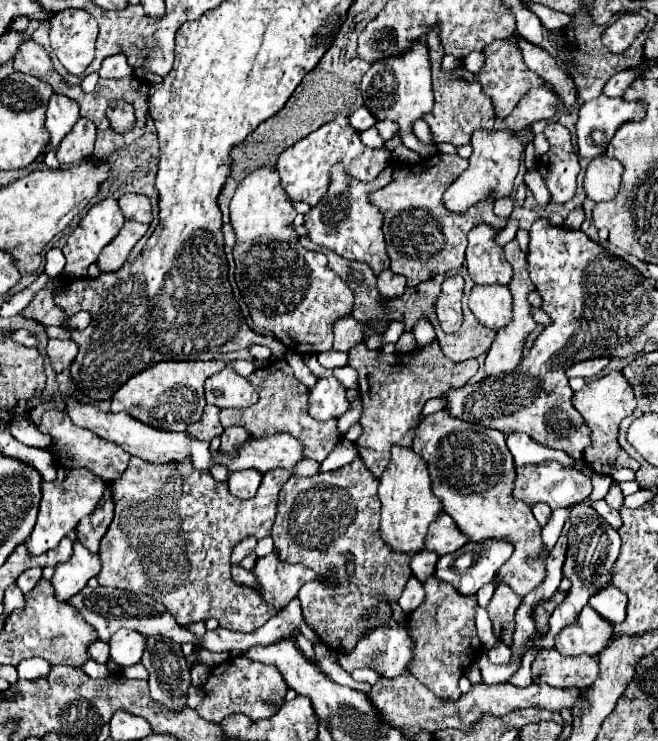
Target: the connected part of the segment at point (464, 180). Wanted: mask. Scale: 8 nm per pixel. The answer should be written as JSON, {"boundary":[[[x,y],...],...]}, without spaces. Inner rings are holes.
{"boundary":[[[476,131],[470,145],[472,145],[472,155],[470,155],[470,165],[468,169],[446,189],[444,193],[444,207],[450,213],[464,213],[472,205],[482,203],[486,199],[504,199],[512,195],[514,187],[514,177],[518,173],[520,165],[520,153],[524,151],[526,143],[534,139],[534,133],[528,135],[512,135],[510,131]]]}

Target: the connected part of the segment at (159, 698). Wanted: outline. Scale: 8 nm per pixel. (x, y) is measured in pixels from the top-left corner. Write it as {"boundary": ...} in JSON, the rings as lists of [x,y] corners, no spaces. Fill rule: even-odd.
{"boundary":[[[160,635],[146,637],[146,651],[144,651],[140,663],[148,669],[148,675],[150,675],[148,677],[150,697],[156,703],[162,703],[164,707],[168,707],[172,711],[182,711],[188,705],[186,695],[188,695],[188,687],[190,687],[190,665],[186,663],[182,647],[178,643],[174,643],[172,639],[166,639]]]}

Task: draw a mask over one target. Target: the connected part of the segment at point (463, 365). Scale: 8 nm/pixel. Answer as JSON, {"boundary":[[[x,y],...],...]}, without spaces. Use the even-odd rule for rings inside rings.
{"boundary":[[[432,341],[430,345],[416,345],[410,353],[396,353],[394,359],[382,351],[370,351],[364,343],[360,343],[348,353],[348,365],[358,371],[358,391],[364,407],[360,417],[362,435],[354,445],[366,469],[374,477],[384,473],[392,445],[412,445],[424,403],[448,393],[450,389],[464,387],[479,369],[475,358],[460,363],[448,361],[440,351],[438,341]]]}

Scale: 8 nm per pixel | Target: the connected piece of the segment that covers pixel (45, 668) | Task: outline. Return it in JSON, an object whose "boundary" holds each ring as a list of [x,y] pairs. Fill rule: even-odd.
{"boundary":[[[30,657],[30,659],[24,659],[16,669],[22,679],[40,679],[50,671],[50,663],[40,657]]]}

